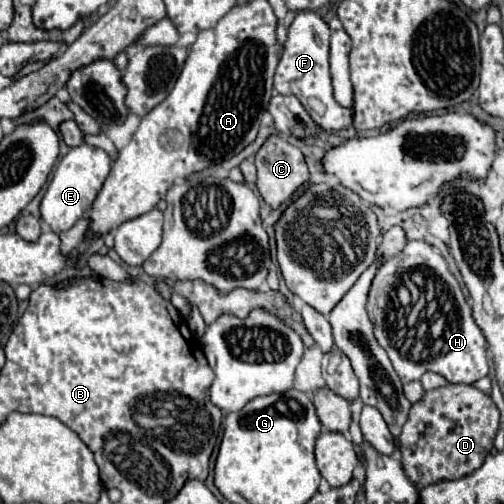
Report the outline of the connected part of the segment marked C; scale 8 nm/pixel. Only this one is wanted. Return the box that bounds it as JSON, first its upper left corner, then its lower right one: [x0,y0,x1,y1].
[255,135,309,209]

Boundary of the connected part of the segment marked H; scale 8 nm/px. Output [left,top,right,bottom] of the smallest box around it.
[373,241,489,383]

